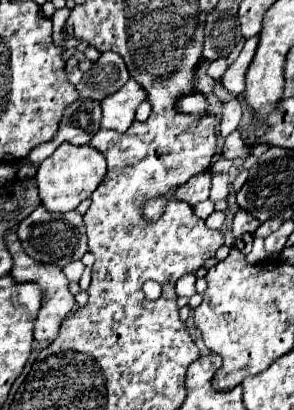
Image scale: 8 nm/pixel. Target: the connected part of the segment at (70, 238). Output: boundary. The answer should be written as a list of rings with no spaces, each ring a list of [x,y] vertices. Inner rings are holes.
[[[40,206],[20,222],[16,234],[26,254],[44,264],[56,264],[64,268],[66,264],[80,260],[86,254],[86,228],[84,228],[82,214],[78,214],[76,210],[60,214],[60,212],[48,212],[46,208]]]

